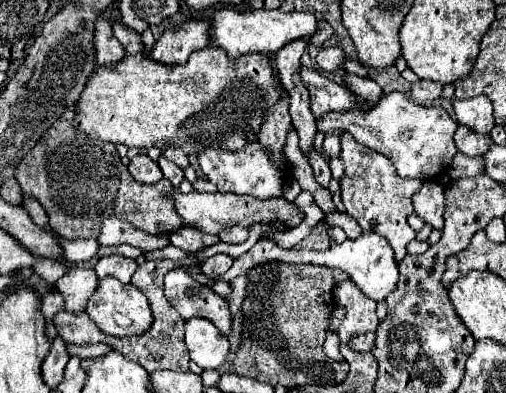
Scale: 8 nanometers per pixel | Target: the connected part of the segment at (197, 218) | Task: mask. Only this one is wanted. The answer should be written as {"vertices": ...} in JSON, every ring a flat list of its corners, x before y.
{"vertices":[[174,189,172,193,172,201,174,201,174,209,176,213,194,229,206,233,206,235,218,235,218,231,222,231,224,227,234,227,234,225,242,225,242,227,250,227,254,223,266,223,266,219,286,219,286,223,290,223,290,227,300,223,300,211,292,201,286,199,276,199,274,203,258,203,258,199,238,199,236,195,226,195,226,193,180,193,178,189]]}

